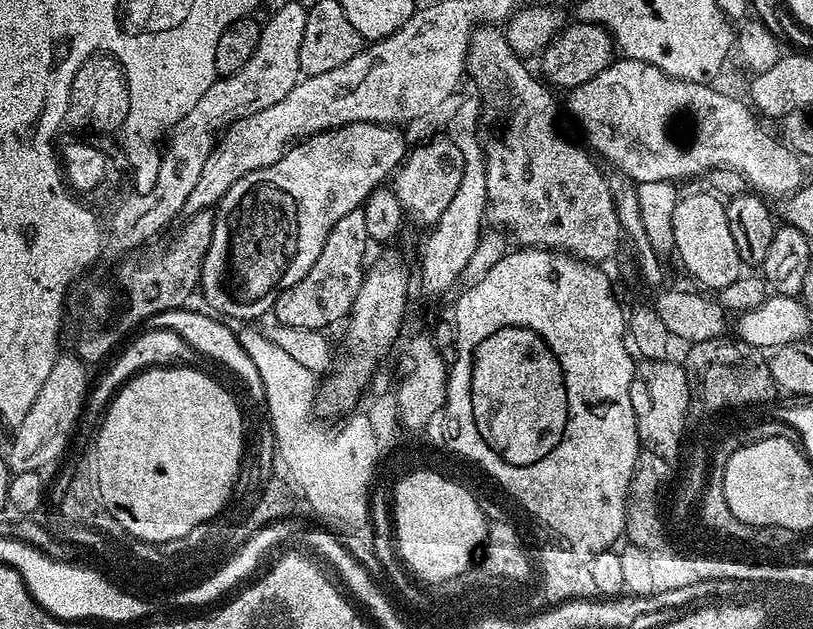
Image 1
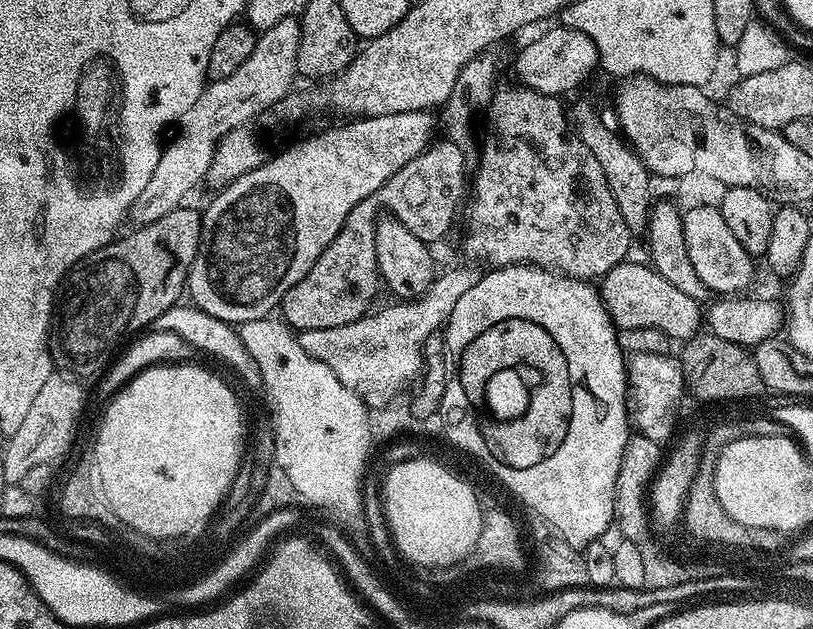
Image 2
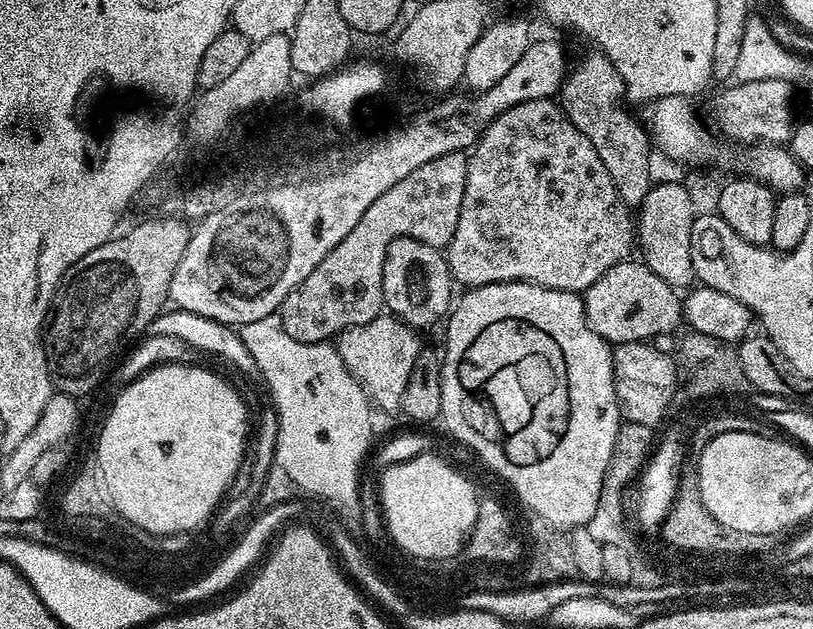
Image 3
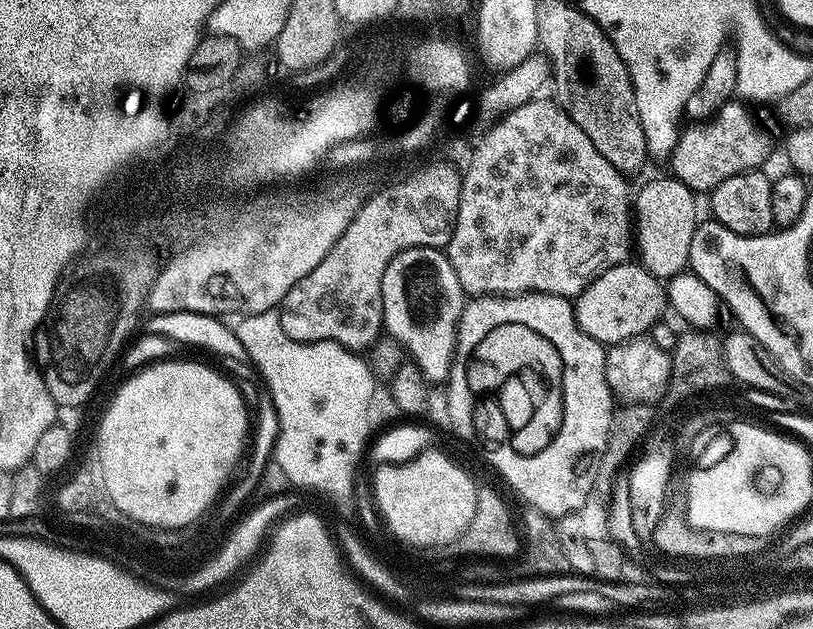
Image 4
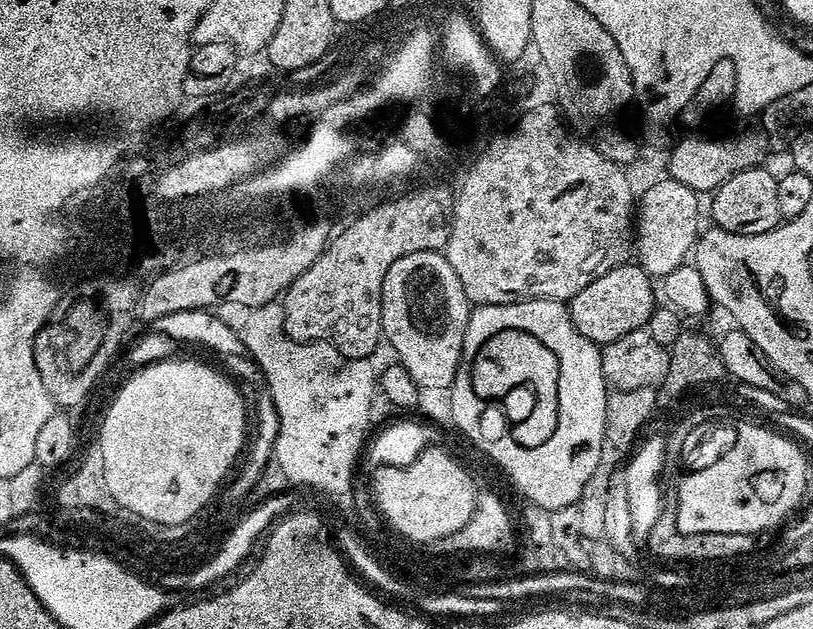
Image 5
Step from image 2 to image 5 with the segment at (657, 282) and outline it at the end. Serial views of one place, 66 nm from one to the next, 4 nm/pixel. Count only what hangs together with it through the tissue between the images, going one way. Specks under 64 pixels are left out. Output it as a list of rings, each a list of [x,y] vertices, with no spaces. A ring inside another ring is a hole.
[[[636,262],[620,264],[606,274],[594,278],[582,290],[578,290],[570,301],[572,324],[597,346],[608,344],[622,334],[630,334],[635,328],[643,328],[657,307],[658,301],[652,293],[653,281]]]

